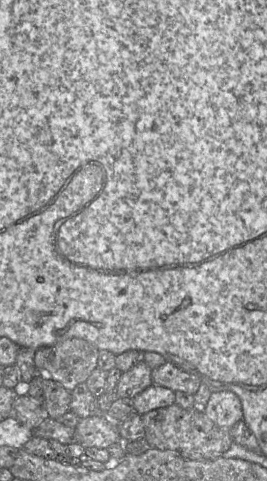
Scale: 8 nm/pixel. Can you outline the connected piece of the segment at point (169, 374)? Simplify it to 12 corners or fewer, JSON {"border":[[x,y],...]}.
{"border":[[170,361],[152,369],[155,385],[194,395],[196,376]]}

